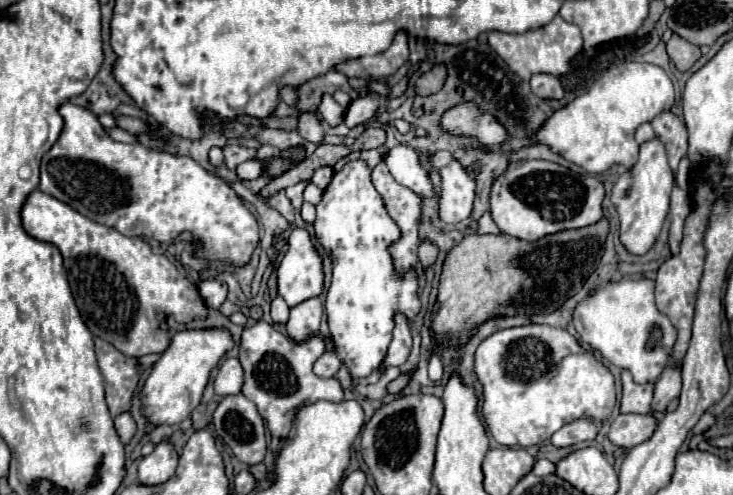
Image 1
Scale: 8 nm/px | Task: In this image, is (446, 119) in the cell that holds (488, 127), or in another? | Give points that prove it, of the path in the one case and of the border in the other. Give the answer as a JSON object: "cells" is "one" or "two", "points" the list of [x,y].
{"cells":"one","points":[[467,125]]}

